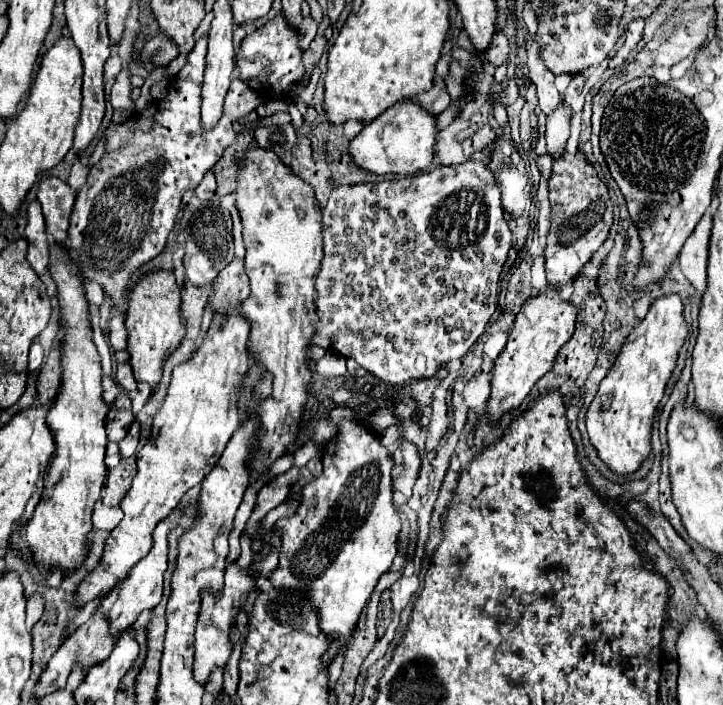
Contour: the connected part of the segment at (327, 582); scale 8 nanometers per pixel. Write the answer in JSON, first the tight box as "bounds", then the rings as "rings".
{"bounds":[269,419,401,667],"rings":[[[343,419],[339,423],[339,433],[321,449],[323,475],[307,483],[301,491],[301,507],[289,519],[279,519],[275,527],[281,533],[281,557],[277,571],[269,577],[275,589],[285,589],[305,595],[317,609],[319,627],[325,635],[339,635],[337,641],[329,645],[323,655],[323,667],[329,667],[335,657],[347,649],[353,631],[361,619],[361,613],[379,581],[379,577],[389,571],[397,555],[397,535],[401,531],[399,511],[391,503],[391,467],[393,459],[389,451],[379,443],[377,433],[373,433],[365,423],[353,419]]]}

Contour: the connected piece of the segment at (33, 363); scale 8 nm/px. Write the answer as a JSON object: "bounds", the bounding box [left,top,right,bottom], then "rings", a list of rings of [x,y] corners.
{"bounds":[29,341,43,371],"rings":[[[33,341],[29,351],[29,371],[37,371],[41,363],[43,363],[43,347],[39,341]]]}

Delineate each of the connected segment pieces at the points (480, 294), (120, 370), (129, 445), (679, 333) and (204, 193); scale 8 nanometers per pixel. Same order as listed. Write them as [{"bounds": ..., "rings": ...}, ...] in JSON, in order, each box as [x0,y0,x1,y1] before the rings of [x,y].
[{"bounds":[311,159,511,385],"rings":[[[467,159],[459,165],[439,165],[429,173],[409,175],[409,177],[391,177],[377,183],[357,183],[335,187],[329,195],[329,201],[323,209],[323,265],[317,277],[317,313],[321,323],[311,343],[321,345],[329,351],[337,351],[345,357],[353,357],[361,367],[365,367],[371,375],[383,379],[391,385],[405,385],[411,379],[433,377],[441,367],[445,367],[451,359],[461,359],[471,345],[483,335],[491,315],[497,309],[497,293],[499,293],[499,275],[507,261],[507,253],[511,249],[511,231],[503,215],[501,207],[501,189],[497,189],[495,173],[483,165],[481,161]]]},{"bounds":[115,361,137,393],"rings":[[[129,361],[127,363],[119,363],[117,365],[117,373],[115,373],[115,381],[129,393],[137,387],[137,381],[133,377],[133,369],[129,367]]]},{"bounds":[119,421,139,459],"rings":[[[135,421],[133,425],[131,425],[131,429],[129,429],[129,435],[123,439],[123,443],[119,445],[119,455],[121,455],[121,459],[127,459],[129,455],[133,455],[135,453],[135,449],[137,449],[137,443],[139,443],[139,421]]]},{"bounds":[587,293,689,473],"rings":[[[677,293],[655,299],[643,321],[629,333],[617,363],[601,381],[601,387],[587,409],[587,431],[599,457],[615,473],[633,473],[651,453],[651,425],[665,385],[675,369],[677,353],[689,329],[683,317],[683,303]]]},{"bounds":[195,169,215,199],"rings":[[[209,169],[209,171],[205,173],[205,177],[203,177],[203,181],[197,185],[195,195],[197,195],[199,199],[211,199],[213,193],[215,193],[215,175],[213,175],[213,171]]]}]

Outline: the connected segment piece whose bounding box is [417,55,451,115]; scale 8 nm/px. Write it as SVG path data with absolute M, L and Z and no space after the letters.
M443 55L439 59L433 87L429 91L417 95L417 101L425 109L431 109L431 113L435 113L435 115L439 115L441 111L445 111L449 107L449 103L451 103L451 97L449 97L447 87L445 87L445 75L449 73L449 59L451 59L451 55Z

